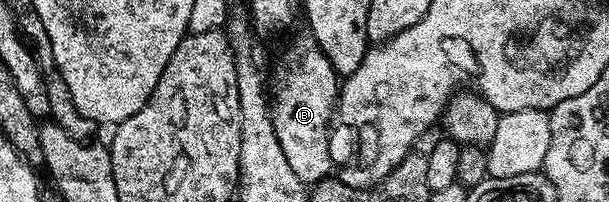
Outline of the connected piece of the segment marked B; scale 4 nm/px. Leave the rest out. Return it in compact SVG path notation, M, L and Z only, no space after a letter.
M303 32L286 51L278 58L278 87L272 90L272 117L276 140L280 140L280 148L284 148L284 156L288 156L288 164L296 176L307 184L317 184L329 179L330 172L330 121L336 118L336 107L340 102L340 76L332 68L332 64L324 56L322 49L313 34Z

